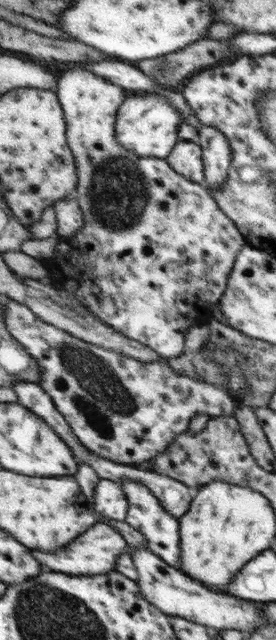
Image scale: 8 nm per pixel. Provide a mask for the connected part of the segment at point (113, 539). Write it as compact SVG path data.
M98 521L96 527L90 527L80 539L76 539L76 543L68 543L68 547L64 547L64 551L46 553L46 551L34 549L32 555L38 557L40 563L50 567L52 571L64 571L70 576L107 575L116 570L120 556L127 553L128 549L127 539L124 539L124 535L120 535L120 531L116 527Z

